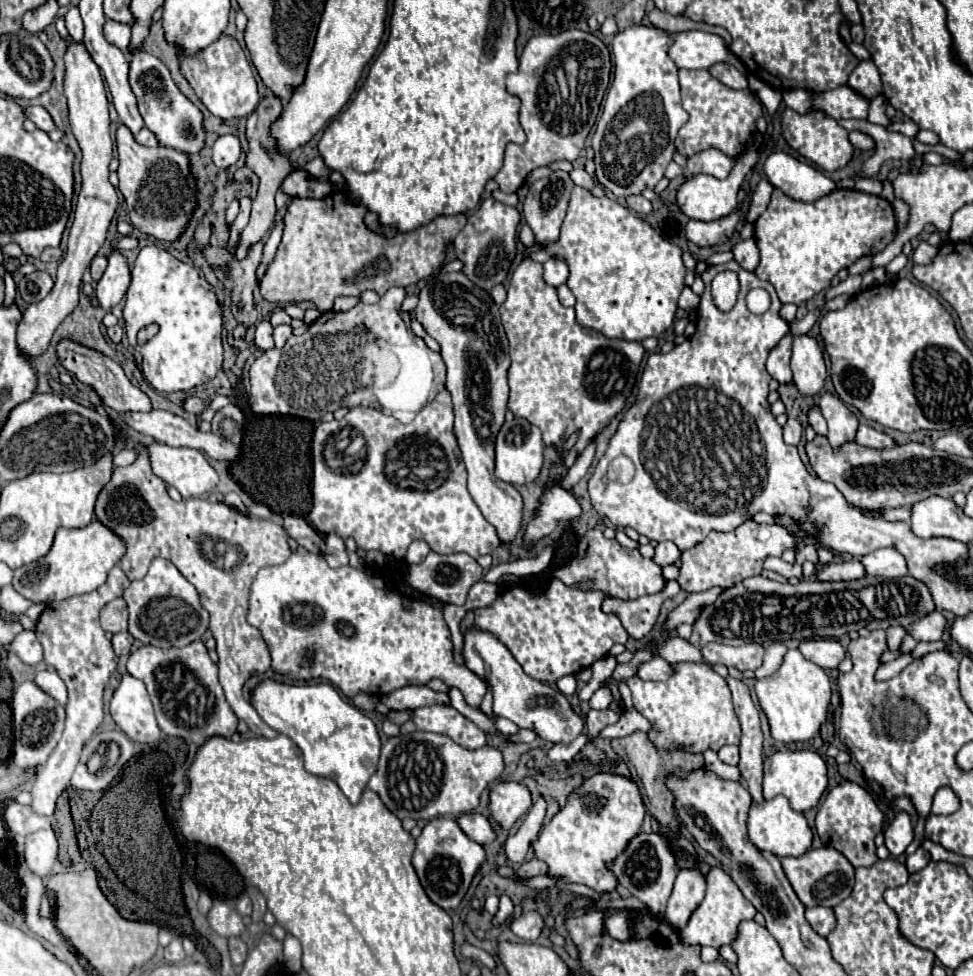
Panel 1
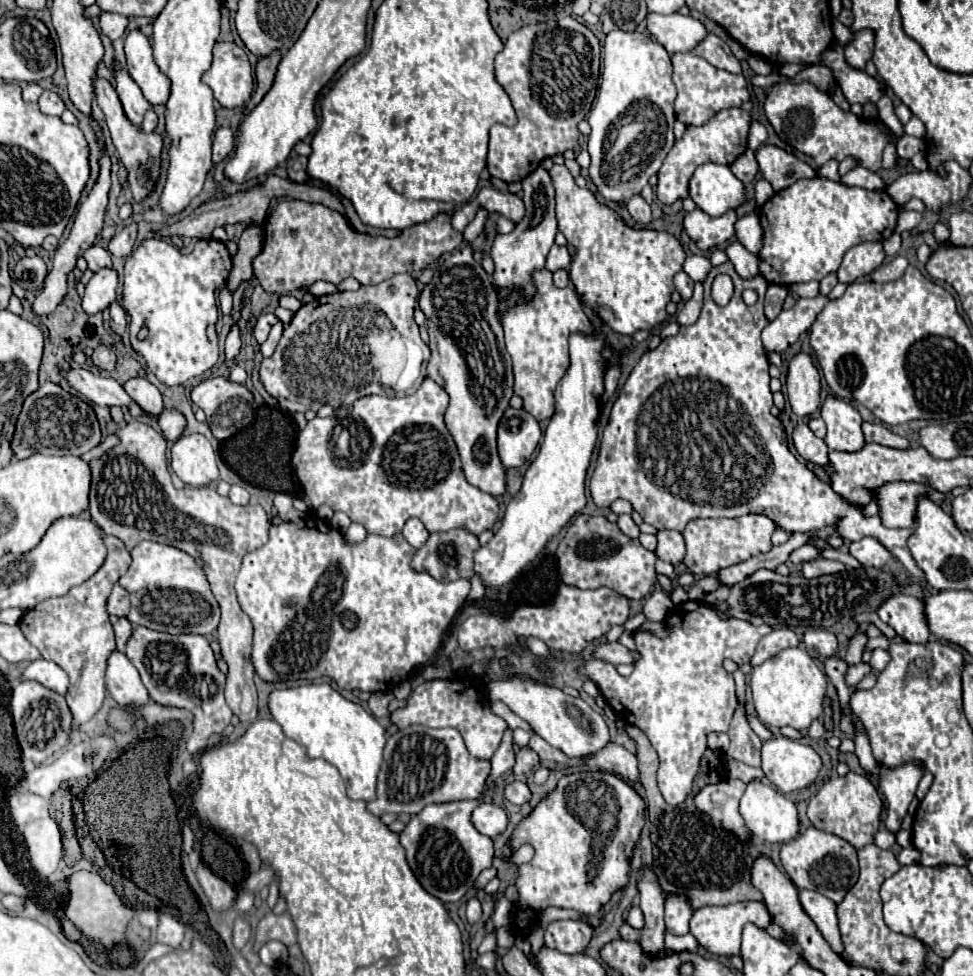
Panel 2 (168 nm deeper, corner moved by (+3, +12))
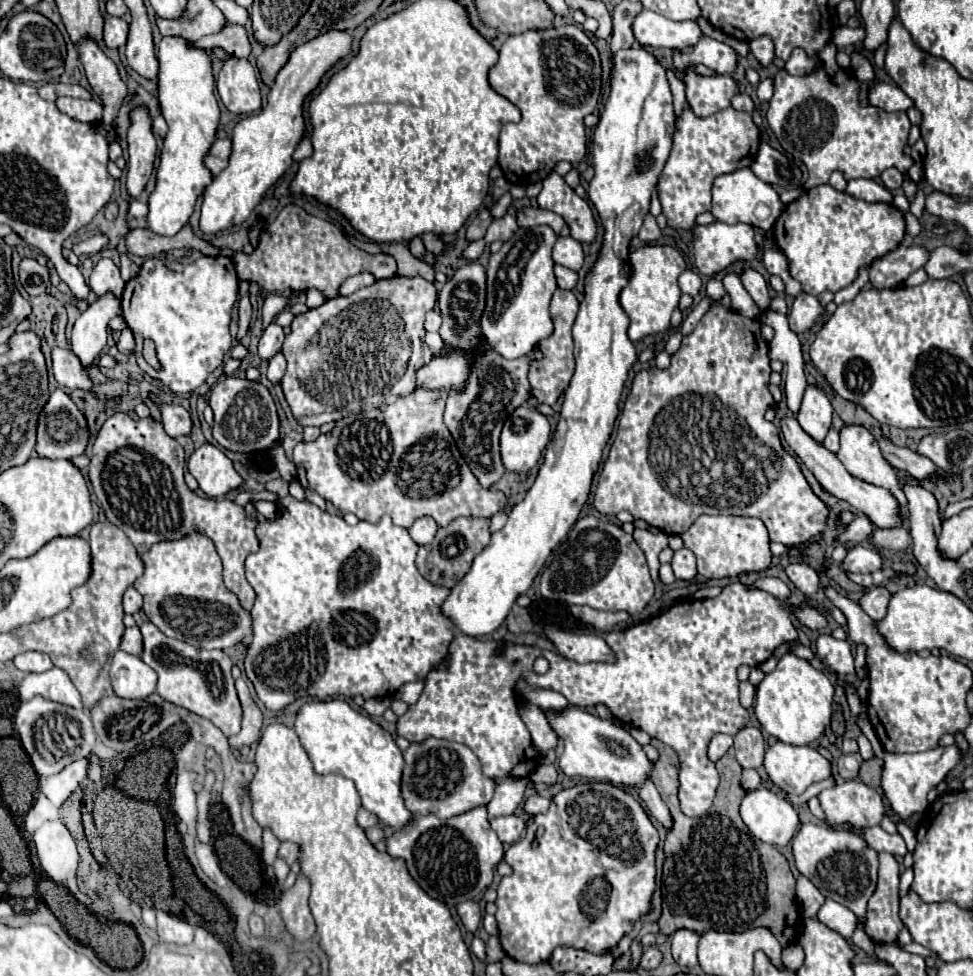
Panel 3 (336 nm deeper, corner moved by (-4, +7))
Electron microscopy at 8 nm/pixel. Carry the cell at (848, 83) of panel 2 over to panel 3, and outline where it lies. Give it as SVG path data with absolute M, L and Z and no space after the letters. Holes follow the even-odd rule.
M886 82L876 84L870 90L868 100L878 108L886 108L888 112L900 112L914 106L914 102L896 84L886 84Z

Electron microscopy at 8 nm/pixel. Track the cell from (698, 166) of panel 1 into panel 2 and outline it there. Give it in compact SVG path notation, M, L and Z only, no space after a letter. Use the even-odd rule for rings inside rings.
M723 109L713 119L709 119L705 125L687 127L685 135L679 141L675 141L663 167L659 169L659 185L657 185L659 201L671 205L677 199L685 199L687 191L677 191L677 183L687 183L699 165L709 163L709 161L731 165L747 149L747 135L749 135L751 123L753 123L753 117L747 111Z

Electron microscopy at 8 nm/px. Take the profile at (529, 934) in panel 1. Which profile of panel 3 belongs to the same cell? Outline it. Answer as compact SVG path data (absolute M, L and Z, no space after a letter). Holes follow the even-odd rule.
M542 764L542 766L538 766L538 768L530 774L530 780L536 782L536 784L554 784L554 782L556 782L556 774L558 774L556 766L552 766L552 764Z

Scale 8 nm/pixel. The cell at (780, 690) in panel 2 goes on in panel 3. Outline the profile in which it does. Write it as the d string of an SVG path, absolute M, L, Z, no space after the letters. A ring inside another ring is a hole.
M784 654L774 672L766 674L762 684L756 688L754 714L764 732L782 740L784 744L804 746L818 740L824 728L830 724L832 716L832 696L834 686L824 672L812 668L806 660Z

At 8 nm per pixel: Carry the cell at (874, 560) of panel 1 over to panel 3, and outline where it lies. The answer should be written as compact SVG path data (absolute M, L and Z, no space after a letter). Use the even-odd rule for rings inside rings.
M864 546L850 548L846 558L842 560L842 568L852 574L870 574L870 572L876 572L880 566L882 566L880 554Z

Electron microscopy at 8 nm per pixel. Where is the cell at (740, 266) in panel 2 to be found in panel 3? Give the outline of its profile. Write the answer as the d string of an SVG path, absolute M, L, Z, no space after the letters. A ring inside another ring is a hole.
M746 270L742 274L742 284L748 290L748 294L752 296L754 304L764 312L768 308L768 304L770 304L770 294L768 294L768 286L766 286L764 276L754 272L754 270Z

